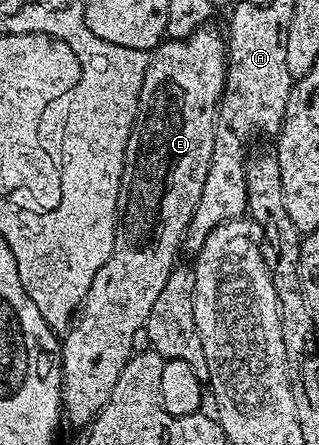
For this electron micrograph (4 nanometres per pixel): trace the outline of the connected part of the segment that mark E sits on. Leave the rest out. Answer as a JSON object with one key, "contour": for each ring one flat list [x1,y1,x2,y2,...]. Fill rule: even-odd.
{"contour":[[204,25,185,39,167,39,148,58,135,124,125,149,115,244,109,261,97,269,97,277,93,277,87,299,61,343,62,414,75,425,88,426,109,401,109,393,113,393,117,377,121,377,125,365,136,350,133,337,137,337,137,329,147,326,149,309,153,309,161,288,165,286,165,281,169,281,169,273,177,266,178,259,175,258,179,255,179,247,181,251,187,226,195,216,197,201,201,201,201,189,205,189,205,177,209,177,209,161,213,161,215,122,227,80,227,45,224,36,209,28]]}

